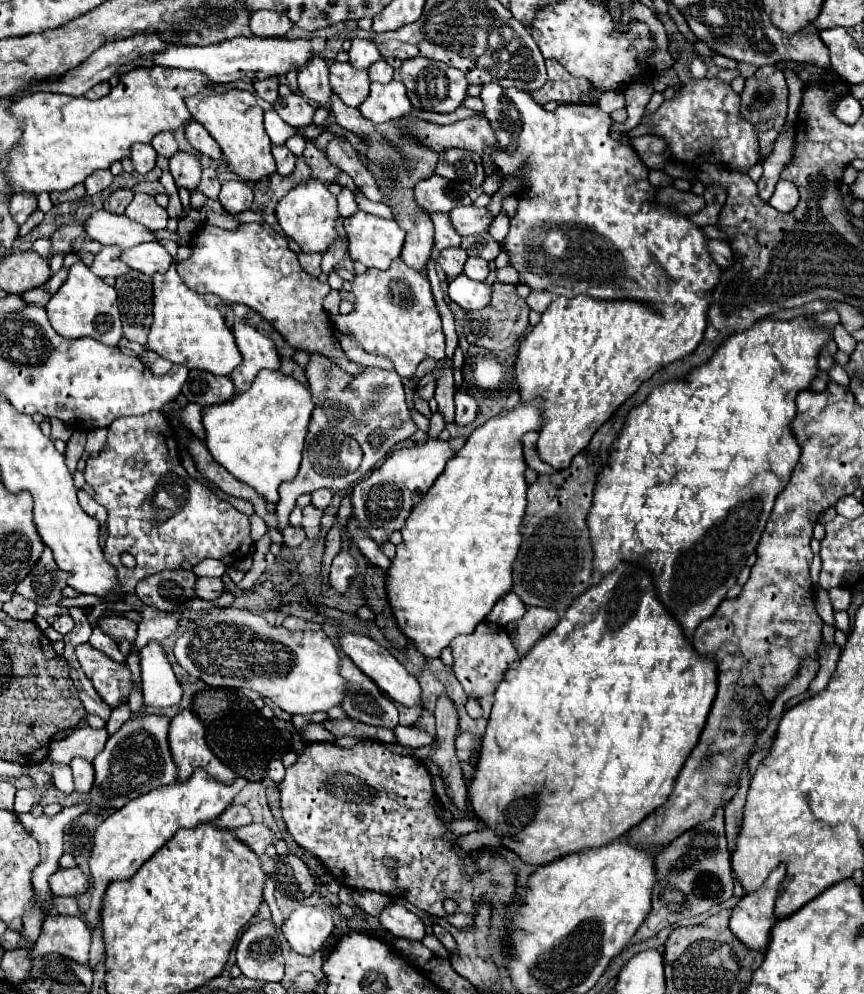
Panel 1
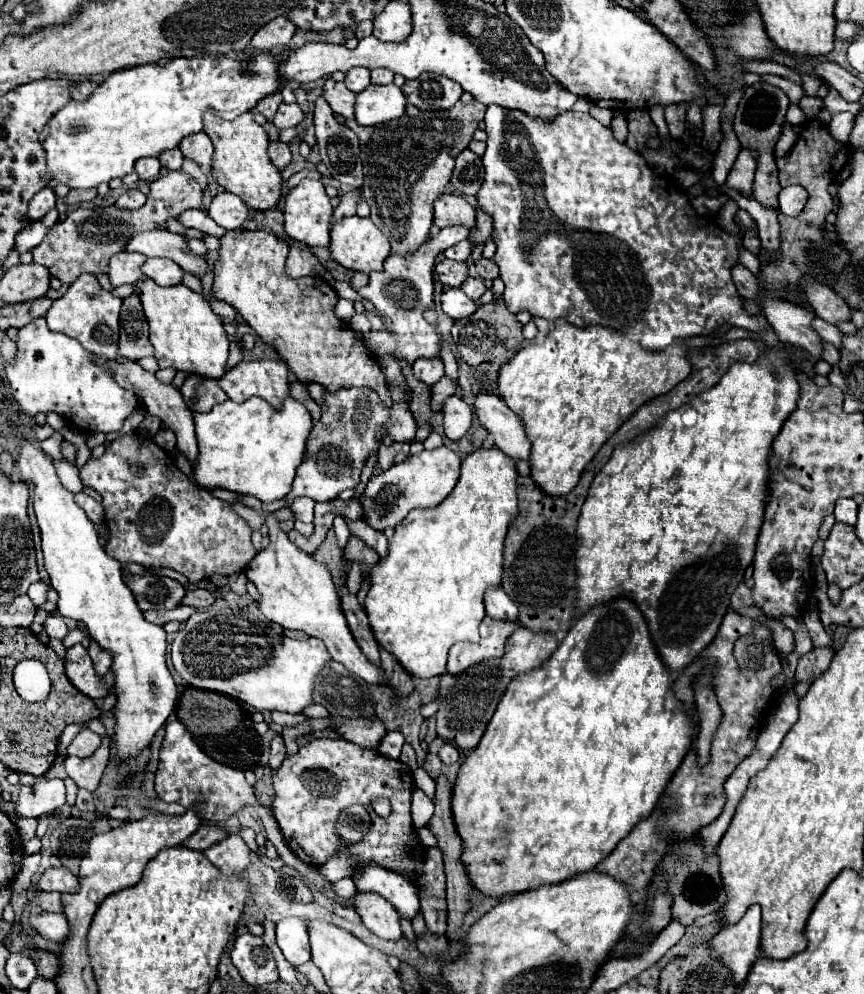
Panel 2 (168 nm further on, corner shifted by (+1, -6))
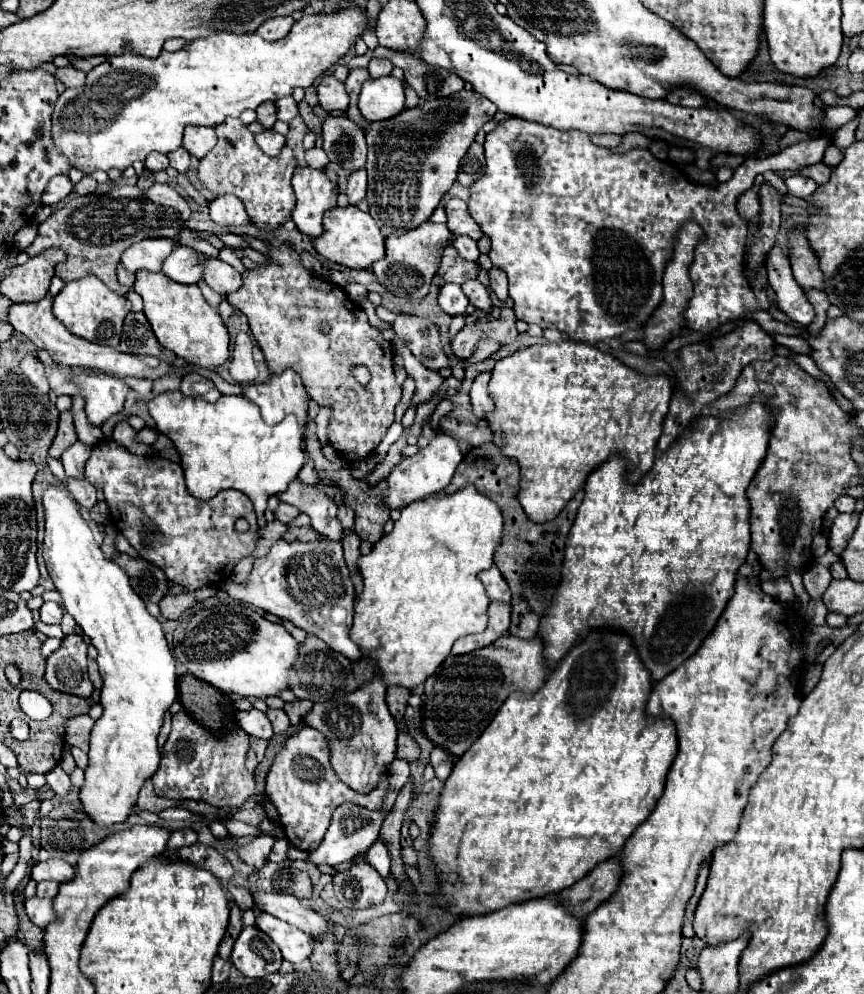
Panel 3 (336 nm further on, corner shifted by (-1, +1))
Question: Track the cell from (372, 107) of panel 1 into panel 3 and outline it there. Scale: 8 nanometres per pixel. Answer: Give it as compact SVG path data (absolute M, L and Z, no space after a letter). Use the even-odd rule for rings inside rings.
M392 75L366 79L360 91L358 109L366 121L394 117L404 109L404 83Z

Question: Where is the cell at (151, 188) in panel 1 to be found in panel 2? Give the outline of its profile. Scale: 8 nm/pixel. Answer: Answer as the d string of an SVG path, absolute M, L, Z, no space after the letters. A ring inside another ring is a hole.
M199 209L186 210L178 217L178 221L187 228L195 228L217 238L227 233L227 230L218 226L207 212Z

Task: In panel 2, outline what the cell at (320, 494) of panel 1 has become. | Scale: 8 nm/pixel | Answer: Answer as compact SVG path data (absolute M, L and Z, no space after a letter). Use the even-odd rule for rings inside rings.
M298 498L298 500L294 500L290 504L290 510L292 510L296 520L302 520L302 522L310 524L312 518L314 518L314 500L310 500L310 498Z

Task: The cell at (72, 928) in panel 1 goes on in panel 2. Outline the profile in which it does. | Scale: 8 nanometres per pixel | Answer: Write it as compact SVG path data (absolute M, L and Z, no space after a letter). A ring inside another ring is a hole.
M40 912L36 916L30 916L28 924L32 930L36 930L42 938L54 940L54 942L64 942L68 936L68 920L64 914L54 914L54 912Z

